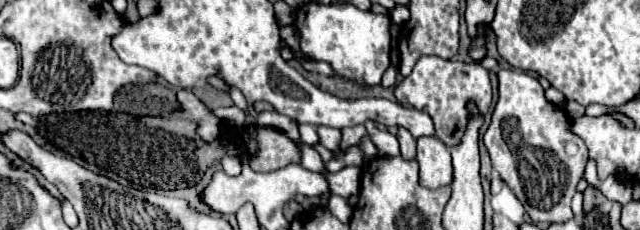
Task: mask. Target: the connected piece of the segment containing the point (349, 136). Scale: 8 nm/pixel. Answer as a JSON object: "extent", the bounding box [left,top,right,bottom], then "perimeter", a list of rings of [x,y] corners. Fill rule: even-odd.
{"extent":[341,125,367,149],"perimeter":[[[357,125],[355,129],[343,129],[343,139],[341,139],[341,149],[349,149],[349,145],[361,147],[361,139],[367,135],[365,125]]]}

